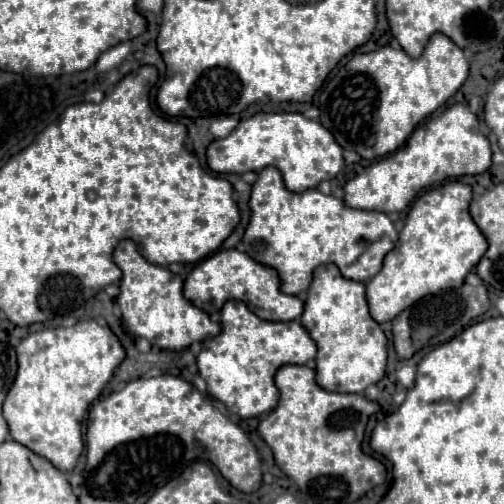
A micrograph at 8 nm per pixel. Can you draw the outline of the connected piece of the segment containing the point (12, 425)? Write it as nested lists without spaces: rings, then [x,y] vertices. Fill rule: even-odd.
[[[84,320],[76,322],[70,328],[40,330],[28,334],[16,346],[16,358],[18,358],[18,372],[4,400],[4,418],[8,422],[10,436],[18,444],[30,448],[38,456],[52,462],[54,468],[70,472],[76,466],[78,456],[84,448],[82,442],[84,414],[88,412],[92,400],[96,400],[104,390],[104,386],[108,384],[114,368],[124,360],[124,350],[108,326],[100,326],[96,320]]]

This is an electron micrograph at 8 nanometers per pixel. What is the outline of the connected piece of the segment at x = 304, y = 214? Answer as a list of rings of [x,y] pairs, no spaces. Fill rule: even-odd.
[[[274,166],[260,170],[258,180],[252,184],[250,210],[250,222],[242,238],[244,252],[262,266],[274,266],[282,280],[280,290],[292,296],[304,296],[312,270],[320,264],[336,264],[348,280],[370,280],[380,272],[386,252],[398,240],[394,224],[384,212],[350,208],[342,200],[324,196],[318,190],[290,192]]]

